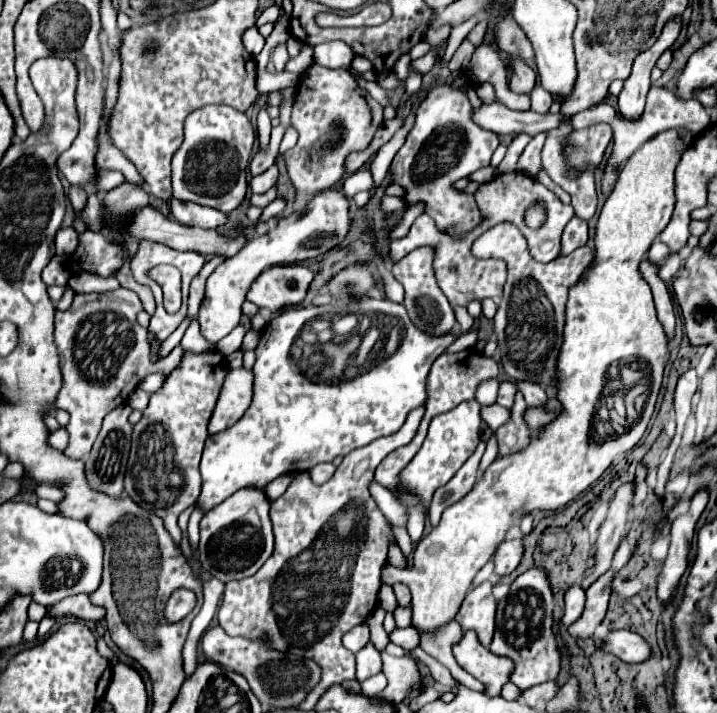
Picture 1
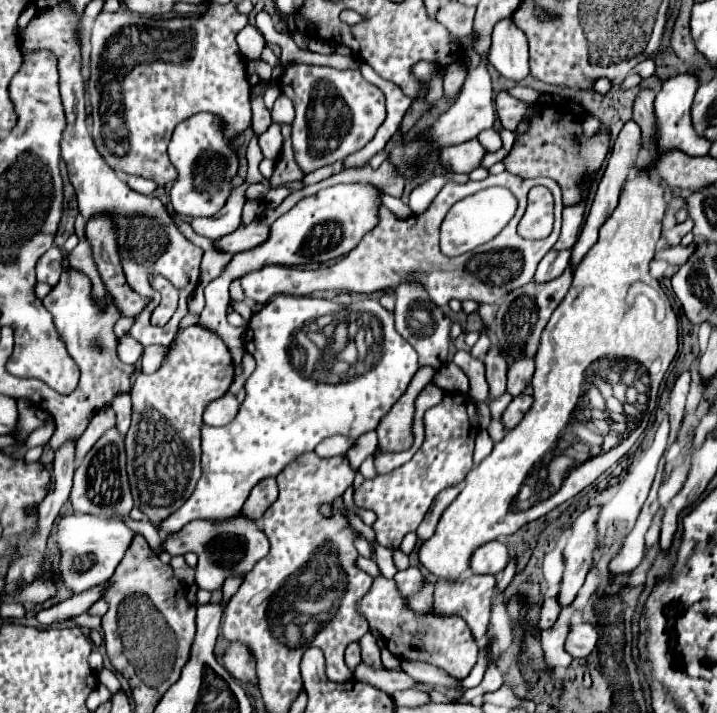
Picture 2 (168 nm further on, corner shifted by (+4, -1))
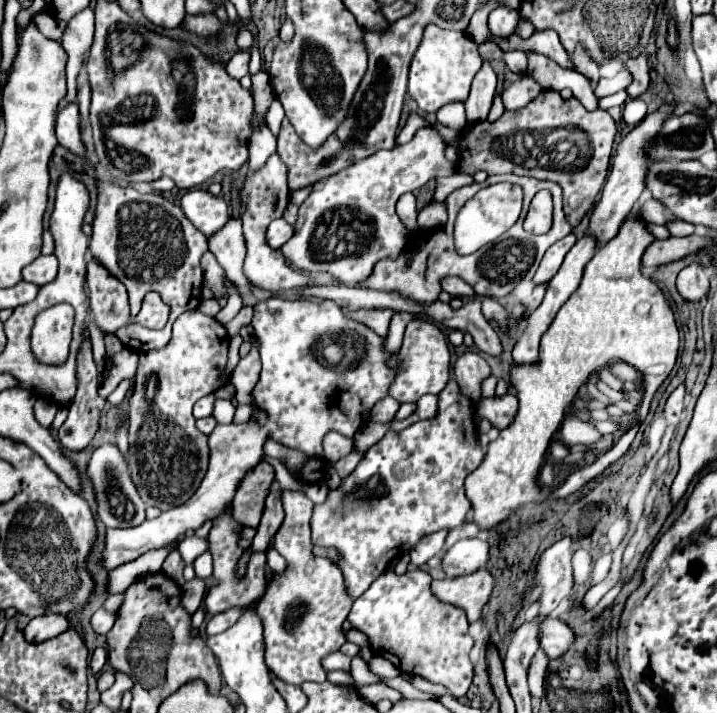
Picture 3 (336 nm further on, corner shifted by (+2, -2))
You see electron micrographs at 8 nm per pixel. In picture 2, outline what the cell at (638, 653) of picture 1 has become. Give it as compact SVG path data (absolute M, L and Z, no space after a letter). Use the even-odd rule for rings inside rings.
M577 621L575 625L571 625L571 633L567 637L565 649L573 655L573 657L587 657L599 641L599 633L591 623L581 623Z

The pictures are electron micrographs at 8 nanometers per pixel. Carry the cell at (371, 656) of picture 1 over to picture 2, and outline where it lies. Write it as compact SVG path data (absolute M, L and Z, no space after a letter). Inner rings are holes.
M367 663L357 665L355 679L385 691L387 695L393 695L395 691L401 691L401 689L415 687L415 681L403 669L385 669L385 667L375 669L375 667L367 665Z

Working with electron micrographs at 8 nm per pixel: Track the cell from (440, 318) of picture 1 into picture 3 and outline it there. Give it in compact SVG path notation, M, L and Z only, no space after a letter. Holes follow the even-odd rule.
M413 318L407 324L403 346L389 362L397 370L393 386L389 386L389 396L397 402L417 402L423 394L439 394L449 380L449 344L445 334L425 318Z

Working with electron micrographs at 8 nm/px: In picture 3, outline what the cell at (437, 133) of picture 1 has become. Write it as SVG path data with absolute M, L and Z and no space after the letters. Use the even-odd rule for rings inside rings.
M506 182L490 185L475 194L465 203L455 222L455 250L459 254L473 254L481 246L495 242L503 232L507 232L519 218L523 205L523 190L520 186L510 186Z

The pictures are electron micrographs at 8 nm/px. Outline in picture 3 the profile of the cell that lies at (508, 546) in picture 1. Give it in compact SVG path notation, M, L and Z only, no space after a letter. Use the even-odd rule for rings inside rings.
M467 538L459 540L455 546L445 550L441 558L441 570L449 578L455 578L485 568L487 560L489 560L489 544L479 538Z

